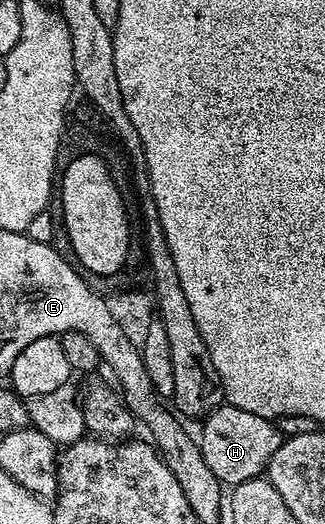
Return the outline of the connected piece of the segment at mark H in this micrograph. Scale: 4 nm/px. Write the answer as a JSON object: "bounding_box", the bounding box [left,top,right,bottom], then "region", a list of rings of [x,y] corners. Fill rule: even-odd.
{"bounding_box":[197,403,284,487],"region":[[[223,403],[201,422],[202,437],[197,438],[202,448],[208,471],[216,475],[223,486],[233,487],[253,477],[263,476],[270,468],[272,455],[282,446],[284,434],[271,418],[252,415],[252,411],[240,411],[240,407]]]}

